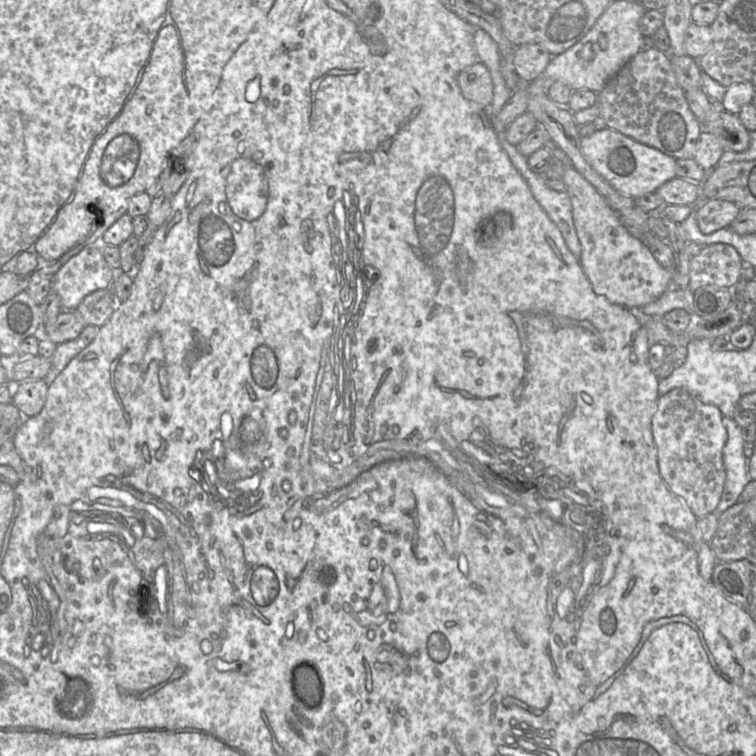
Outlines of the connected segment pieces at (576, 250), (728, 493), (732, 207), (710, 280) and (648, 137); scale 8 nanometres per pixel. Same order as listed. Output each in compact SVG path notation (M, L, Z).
M497 131L502 148L527 182L536 201L561 232L568 249L579 260L581 244L574 226L572 203L568 193L548 188L544 182L545 174L537 174L529 168L528 158L519 152L517 145L506 140L505 133L506 131Z
M722 417L722 424L727 430L728 438L723 448L723 462L726 471L724 489L719 504L713 512L717 516L739 502L740 495L751 481L748 472L748 458L744 455L742 428L733 418Z
M710 199L696 213L698 227L703 234L729 227L740 210L733 202Z
M724 243L703 246L701 251L690 259L688 289L693 293L699 287L709 285L732 288L741 276L741 267L742 258L733 246Z
M657 48L638 52L598 94L600 117L608 128L675 159L694 159L702 125L689 108L670 57Z

